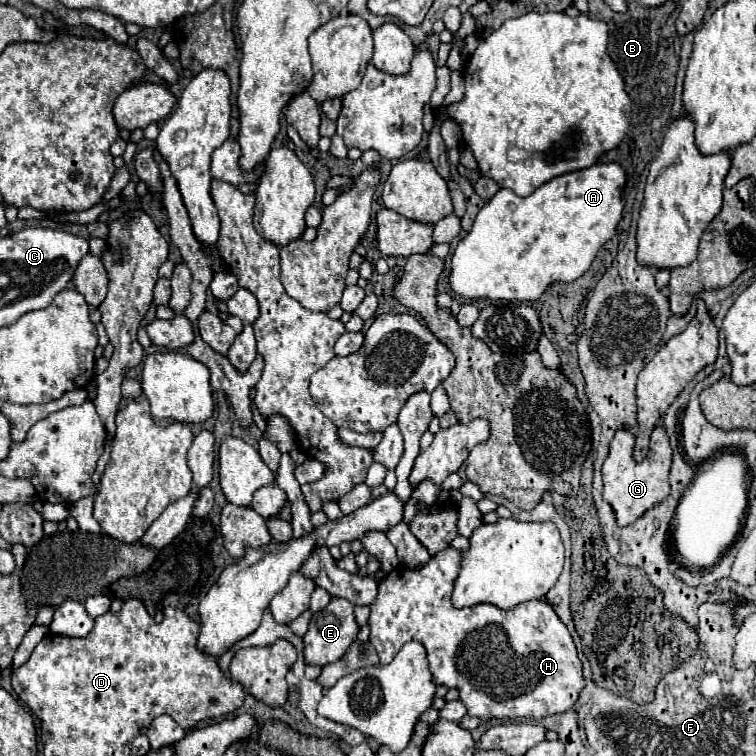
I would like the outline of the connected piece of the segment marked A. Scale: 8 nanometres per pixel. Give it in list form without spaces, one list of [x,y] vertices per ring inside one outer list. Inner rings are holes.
[[[597,163],[589,169],[555,177],[529,197],[517,197],[511,189],[499,189],[477,213],[469,233],[457,243],[451,257],[449,287],[463,299],[537,301],[555,281],[575,281],[593,263],[597,251],[613,237],[623,211],[625,171],[619,163]]]

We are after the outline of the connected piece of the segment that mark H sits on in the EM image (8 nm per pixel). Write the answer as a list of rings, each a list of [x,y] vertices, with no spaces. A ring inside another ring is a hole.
[[[449,547],[433,555],[431,561],[419,569],[393,569],[379,583],[379,595],[371,605],[369,615],[369,641],[377,649],[381,663],[389,663],[407,641],[419,641],[427,651],[433,683],[457,689],[459,701],[467,707],[467,713],[479,719],[541,719],[573,707],[585,681],[575,643],[567,627],[557,619],[553,607],[549,607],[547,601],[527,601],[509,611],[487,603],[469,609],[455,609],[451,605],[451,591],[457,563],[461,563],[461,555],[457,549]]]

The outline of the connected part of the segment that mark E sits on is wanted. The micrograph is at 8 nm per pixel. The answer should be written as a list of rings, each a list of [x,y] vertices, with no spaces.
[[[331,597],[329,605],[319,611],[317,615],[313,615],[309,629],[303,637],[305,643],[305,663],[309,665],[327,665],[327,663],[335,663],[337,659],[341,659],[341,655],[345,655],[345,651],[349,649],[349,645],[357,639],[357,623],[355,623],[355,615],[353,615],[353,605],[347,599],[339,599],[339,597]]]

